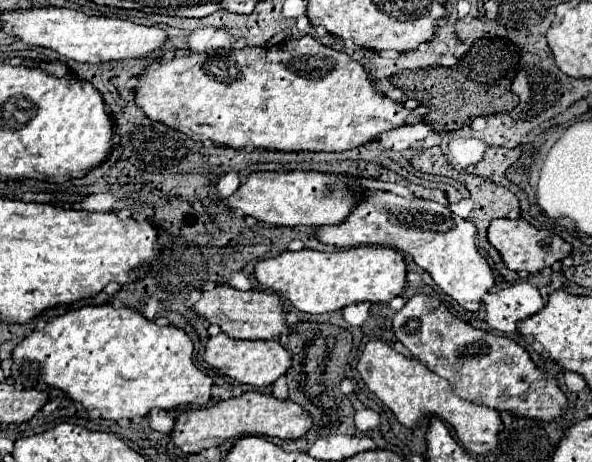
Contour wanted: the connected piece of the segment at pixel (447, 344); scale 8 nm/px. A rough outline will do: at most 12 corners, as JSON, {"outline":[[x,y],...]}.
{"outline":[[428,295],[394,335],[458,397],[550,423],[556,379]]}

